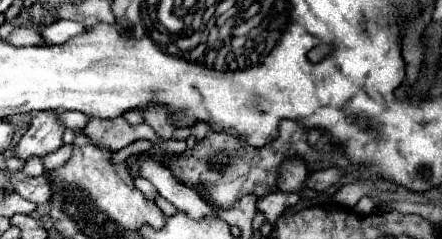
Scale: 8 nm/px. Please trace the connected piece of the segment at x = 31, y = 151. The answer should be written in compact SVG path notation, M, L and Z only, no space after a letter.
M41 111L31 119L29 129L17 143L17 157L29 159L31 155L47 155L63 145L65 123L55 111Z

